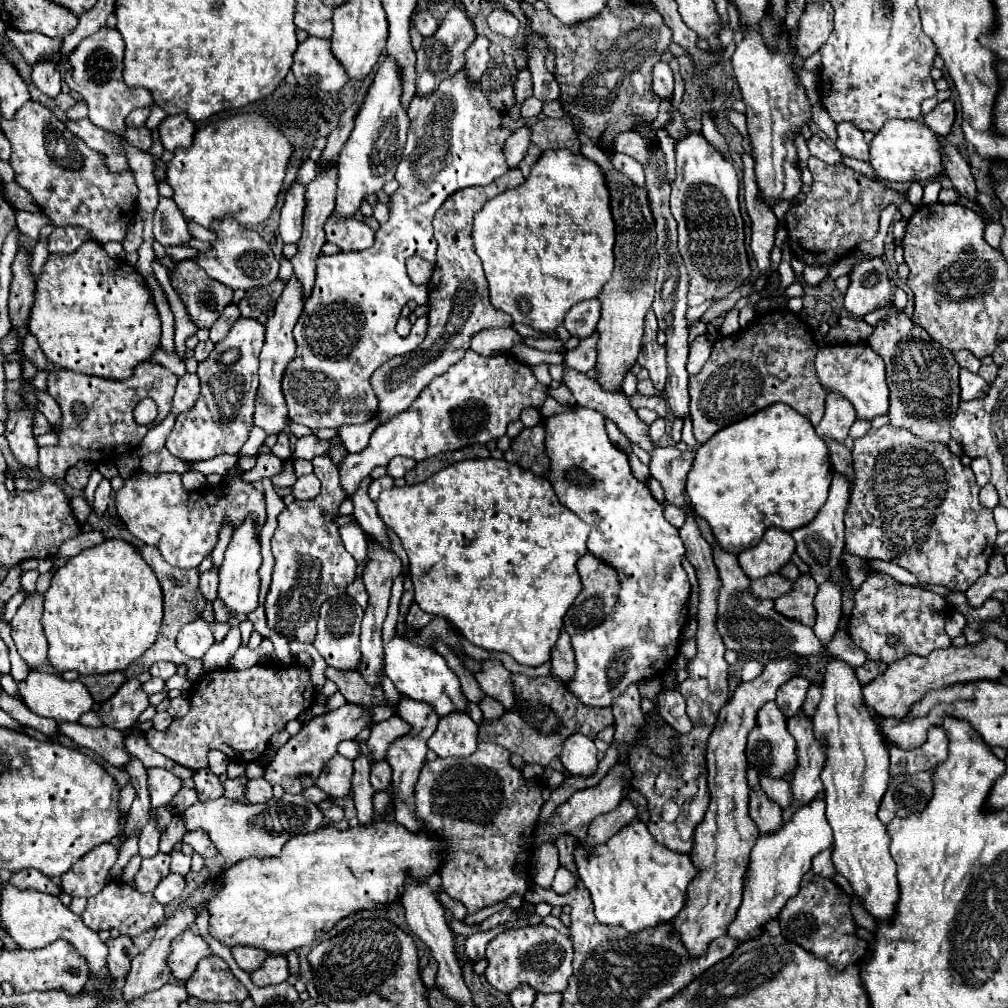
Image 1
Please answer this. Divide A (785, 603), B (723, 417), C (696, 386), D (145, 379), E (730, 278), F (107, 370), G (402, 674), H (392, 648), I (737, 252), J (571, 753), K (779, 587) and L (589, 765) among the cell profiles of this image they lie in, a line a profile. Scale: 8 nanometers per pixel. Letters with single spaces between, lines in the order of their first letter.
A
B C
D
E I
F
G H
J L
K

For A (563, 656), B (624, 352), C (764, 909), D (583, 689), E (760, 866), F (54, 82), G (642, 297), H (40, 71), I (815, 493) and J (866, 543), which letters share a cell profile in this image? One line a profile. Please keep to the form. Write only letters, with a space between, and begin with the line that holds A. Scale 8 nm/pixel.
A
B G
C E
D
F H
I
J

